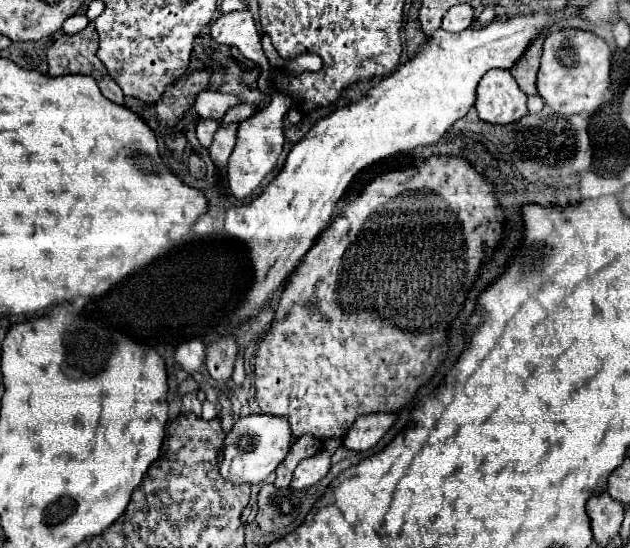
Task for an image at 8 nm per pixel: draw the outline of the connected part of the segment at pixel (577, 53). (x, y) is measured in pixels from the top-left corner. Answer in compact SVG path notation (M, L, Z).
M559 30L551 32L543 44L541 68L537 74L537 92L549 108L559 114L593 112L601 106L609 88L611 50L603 38L589 30Z

